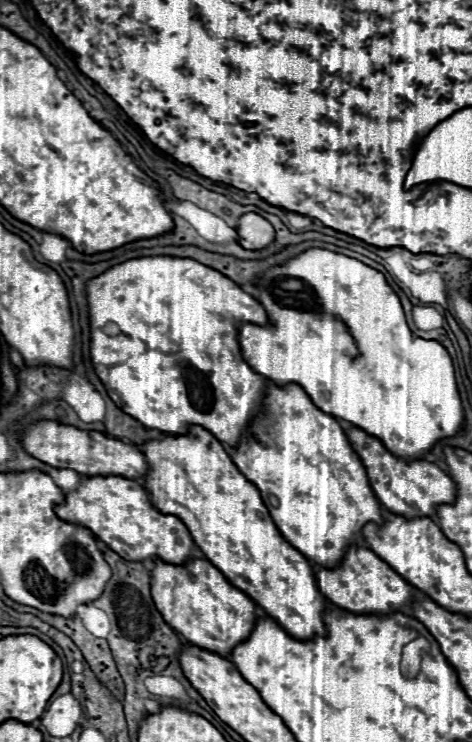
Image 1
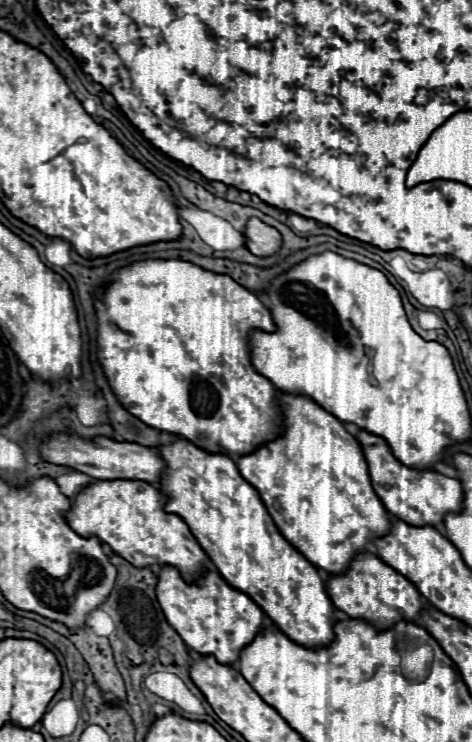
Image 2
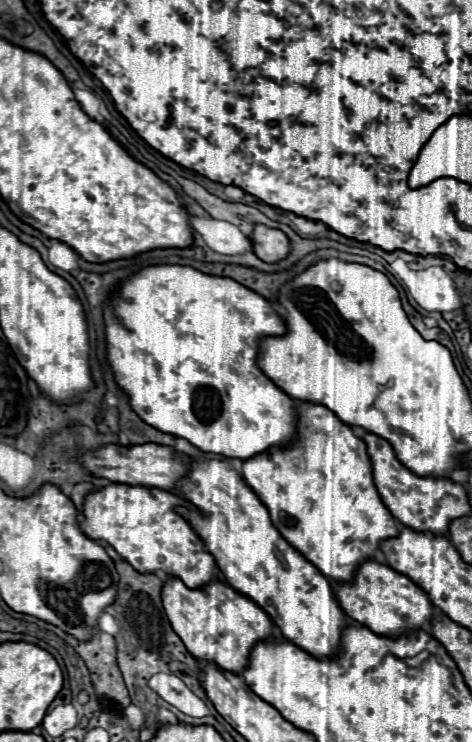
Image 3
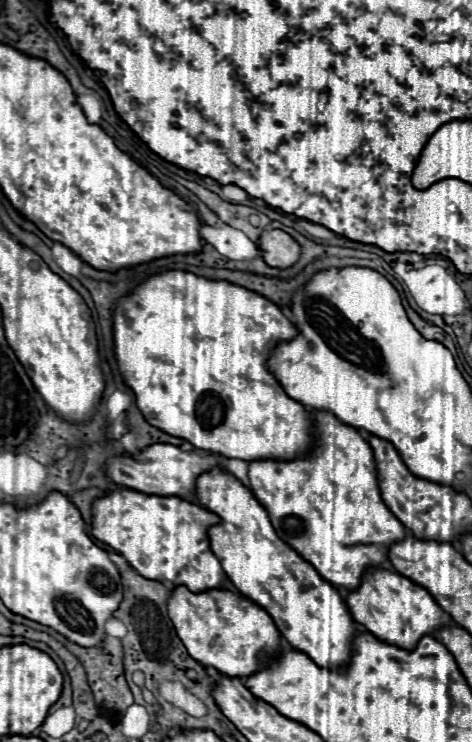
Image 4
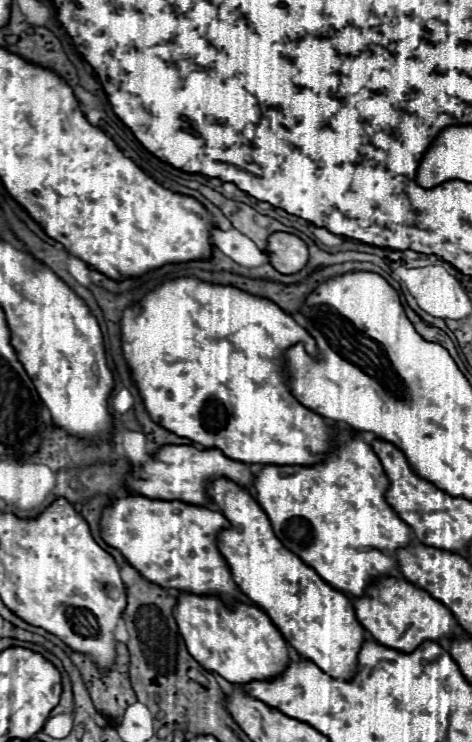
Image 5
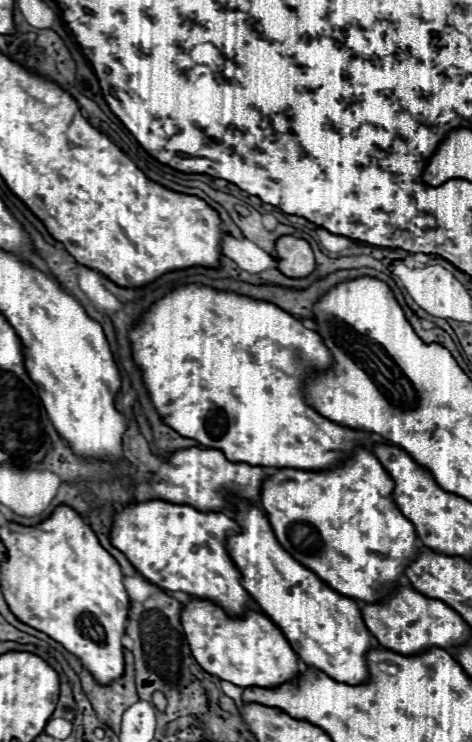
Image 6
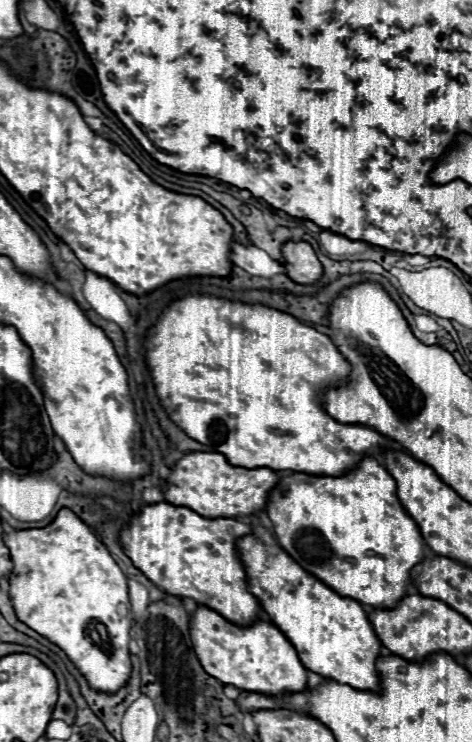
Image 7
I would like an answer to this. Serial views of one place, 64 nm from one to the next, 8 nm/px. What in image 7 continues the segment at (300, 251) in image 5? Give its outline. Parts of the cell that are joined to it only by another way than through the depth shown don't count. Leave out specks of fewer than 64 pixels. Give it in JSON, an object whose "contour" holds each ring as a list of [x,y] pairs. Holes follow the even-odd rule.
{"contour":[[[286,242],[282,246],[282,254],[284,254],[284,266],[288,270],[288,276],[294,282],[310,286],[322,278],[324,268],[308,242]]]}

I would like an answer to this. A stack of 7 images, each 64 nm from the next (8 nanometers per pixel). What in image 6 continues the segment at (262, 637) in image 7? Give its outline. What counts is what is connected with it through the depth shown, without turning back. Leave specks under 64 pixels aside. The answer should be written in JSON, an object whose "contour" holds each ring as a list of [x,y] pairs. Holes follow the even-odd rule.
{"contour":[[[194,598],[182,608],[182,626],[198,664],[220,680],[232,682],[240,688],[278,688],[300,676],[296,652],[278,626],[264,614],[252,610],[242,618],[230,618],[220,606]]]}

